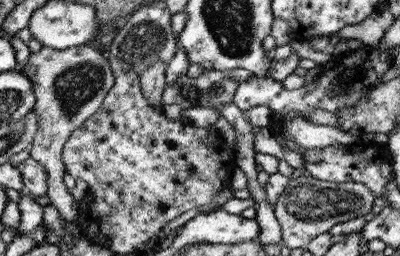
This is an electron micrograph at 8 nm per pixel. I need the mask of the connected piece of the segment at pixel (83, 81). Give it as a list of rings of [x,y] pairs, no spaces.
[[[89,45],[65,50],[42,47],[39,53],[30,54],[24,65],[24,73],[34,84],[37,101],[34,114],[37,116],[38,130],[32,143],[30,157],[45,167],[48,176],[46,196],[50,199],[50,204],[58,209],[65,221],[74,221],[81,214],[81,209],[71,190],[63,183],[66,173],[63,148],[90,116],[98,112],[105,96],[116,84],[117,75],[111,70],[110,62]]]

